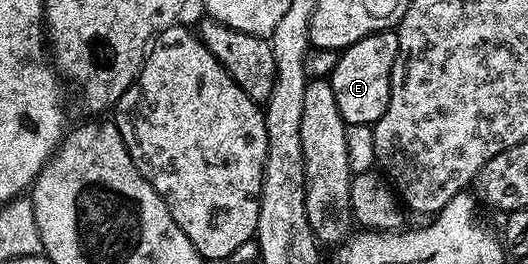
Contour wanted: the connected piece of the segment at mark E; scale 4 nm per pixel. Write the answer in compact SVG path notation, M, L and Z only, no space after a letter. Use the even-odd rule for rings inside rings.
M391 29L372 33L339 54L336 69L328 78L336 93L336 105L340 105L340 113L347 125L373 125L378 122L384 109L388 109L392 65L397 52L398 32Z

